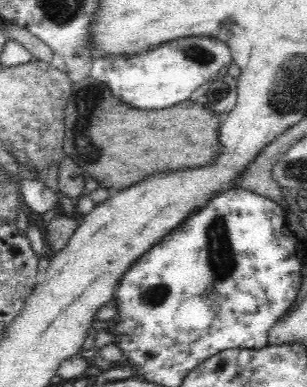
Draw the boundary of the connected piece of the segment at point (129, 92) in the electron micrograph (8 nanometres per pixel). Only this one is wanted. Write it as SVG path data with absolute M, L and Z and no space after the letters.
M184 37L182 43L174 41L170 45L160 45L160 49L152 49L152 53L146 51L144 55L132 56L130 59L108 59L106 56L94 60L90 76L105 84L110 95L120 103L128 103L146 111L166 111L170 105L189 100L195 89L216 78L220 69L228 65L232 65L232 52L224 42L212 37Z

